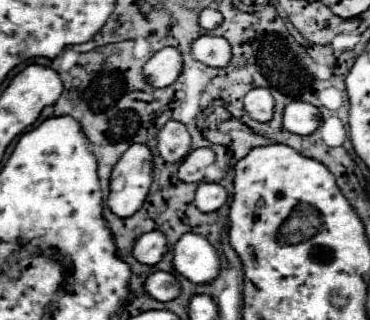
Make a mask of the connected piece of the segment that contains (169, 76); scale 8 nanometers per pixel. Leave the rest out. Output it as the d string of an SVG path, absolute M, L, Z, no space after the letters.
M165 47L161 51L157 51L143 67L145 77L149 83L153 83L155 87L167 87L171 83L175 83L175 79L181 75L183 71L183 59L181 59L181 51L177 47Z

